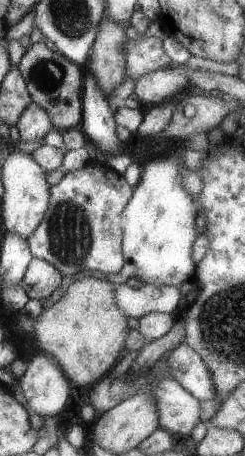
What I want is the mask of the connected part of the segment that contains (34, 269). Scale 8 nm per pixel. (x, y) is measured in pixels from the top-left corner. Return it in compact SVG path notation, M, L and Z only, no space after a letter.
M33 257L20 285L30 299L47 302L47 298L61 286L62 274L46 260Z

